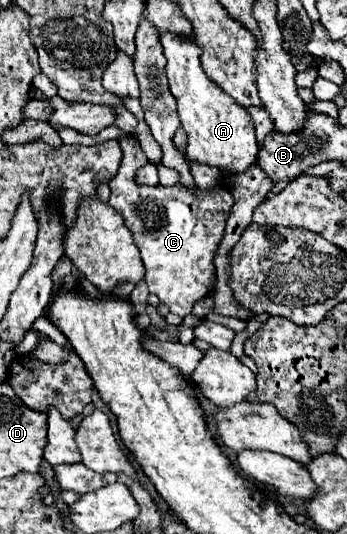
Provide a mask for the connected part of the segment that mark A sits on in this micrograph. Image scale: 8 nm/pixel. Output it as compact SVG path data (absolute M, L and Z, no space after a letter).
M162 33L160 35L160 43L164 47L164 57L168 59L166 63L166 75L168 75L168 85L170 85L170 93L174 95L176 103L178 103L178 115L182 121L184 131L188 133L188 145L186 145L186 157L190 161L198 161L198 163L206 163L218 169L230 169L234 173L242 173L246 171L258 155L258 143L256 143L256 135L254 135L254 123L250 113L240 107L238 103L234 103L226 93L222 93L222 89L218 85L214 85L208 75L202 71L200 67L200 47L194 43L194 37L178 37L174 33Z

